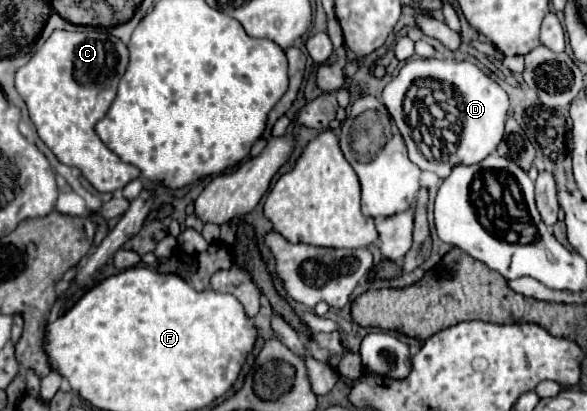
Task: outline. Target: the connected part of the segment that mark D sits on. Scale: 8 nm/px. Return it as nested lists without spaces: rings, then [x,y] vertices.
[[[409,59],[385,85],[381,99],[405,139],[409,159],[443,179],[455,165],[479,163],[503,139],[509,97],[473,61]]]

